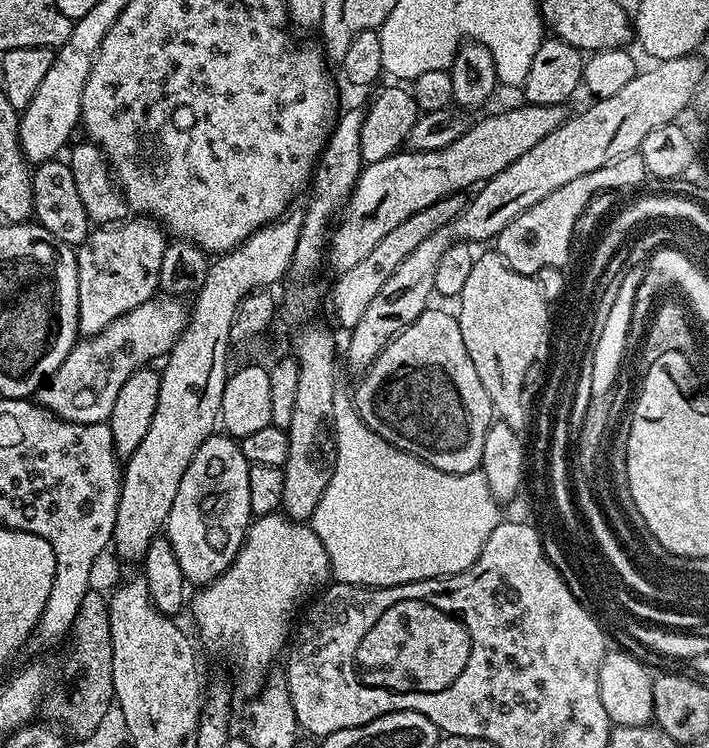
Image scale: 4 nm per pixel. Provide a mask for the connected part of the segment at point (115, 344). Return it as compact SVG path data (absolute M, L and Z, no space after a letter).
M163 294L127 310L96 336L89 336L77 342L70 354L66 354L62 366L58 366L58 370L54 370L54 374L34 393L35 403L54 413L59 420L69 420L75 424L105 423L110 410L114 410L114 402L118 398L118 390L122 390L122 382L126 382L126 378L130 378L130 374L134 374L139 368L151 365L155 356L167 357L188 324L188 313L189 309L183 299Z

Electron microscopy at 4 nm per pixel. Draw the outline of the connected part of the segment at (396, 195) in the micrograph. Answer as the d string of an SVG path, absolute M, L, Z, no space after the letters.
M524 102L521 105L521 108L508 108L505 112L482 117L442 150L401 150L382 158L382 162L365 164L352 197L344 205L338 223L331 229L327 263L332 263L337 273L350 270L362 262L362 258L366 258L366 254L370 254L370 250L374 250L374 246L378 246L378 242L398 226L398 222L406 222L410 214L418 214L418 210L426 210L426 206L450 194L494 178L494 174L506 170L514 158L522 158L530 146L538 146L546 134L554 134L566 119L566 108L562 104L542 106Z

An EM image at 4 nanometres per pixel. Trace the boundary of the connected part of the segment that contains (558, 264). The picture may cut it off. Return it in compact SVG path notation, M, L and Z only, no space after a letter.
M639 151L630 152L598 170L590 170L590 174L581 174L579 178L566 182L566 186L558 186L554 194L546 194L546 198L530 206L530 210L518 214L518 218L514 218L514 222L506 225L496 237L495 251L523 276L535 276L544 266L563 269L572 252L572 235L576 232L576 223L587 210L588 203L607 188L632 188L646 180L647 176L648 171Z

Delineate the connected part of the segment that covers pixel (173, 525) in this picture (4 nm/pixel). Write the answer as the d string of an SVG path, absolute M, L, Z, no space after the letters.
M214 434L202 442L190 466L186 466L186 474L178 482L178 494L174 494L174 506L170 506L166 535L189 585L212 583L239 554L253 519L249 467L239 443L227 434Z

